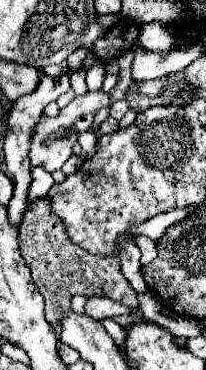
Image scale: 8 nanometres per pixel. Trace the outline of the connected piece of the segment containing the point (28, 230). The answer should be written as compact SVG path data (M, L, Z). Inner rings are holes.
M41 197L35 201L35 207L23 217L19 225L19 247L21 255L31 269L33 281L39 289L39 293L45 297L45 317L53 325L53 329L59 335L59 311L63 307L71 307L73 295L85 295L85 297L109 297L113 301L119 301L123 305L129 305L135 309L135 317L143 319L141 311L137 311L139 301L135 291L131 289L129 281L121 273L121 265L117 255L115 257L95 257L89 251L83 251L81 247L75 247L71 241L67 241L67 233L63 231L63 223L51 215L51 209L47 207L47 199Z

